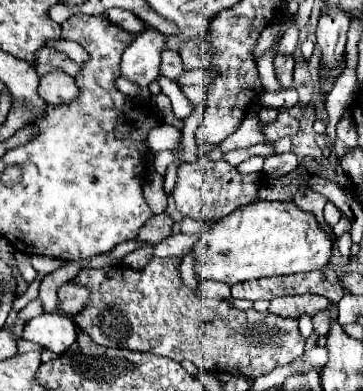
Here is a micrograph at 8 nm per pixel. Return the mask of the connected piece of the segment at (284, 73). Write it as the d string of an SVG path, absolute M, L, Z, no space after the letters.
M277 55L273 63L275 63L275 75L277 75L279 85L283 89L293 89L293 67L295 67L295 59L293 57Z

